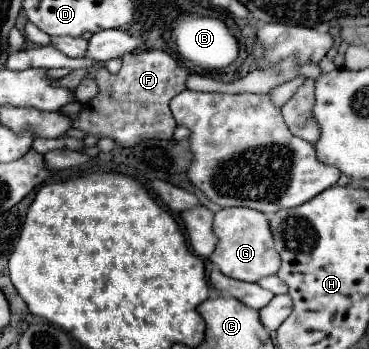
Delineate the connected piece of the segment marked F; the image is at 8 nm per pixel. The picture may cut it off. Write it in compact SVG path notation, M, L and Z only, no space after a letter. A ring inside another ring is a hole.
M162 50L130 52L122 60L118 74L110 74L106 66L72 70L68 76L56 80L56 86L70 90L72 94L82 80L94 78L98 84L98 94L82 104L82 110L70 116L72 126L88 136L112 138L118 146L134 146L142 140L170 140L176 128L176 120L170 114L170 100L186 89L188 70L178 66L176 60Z

